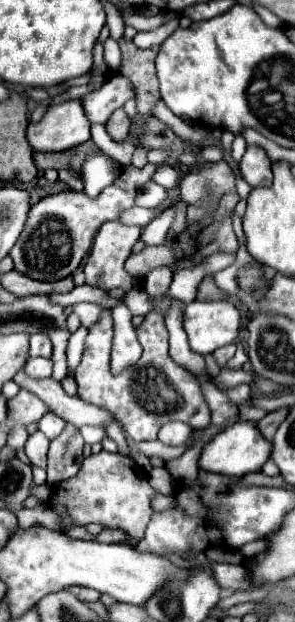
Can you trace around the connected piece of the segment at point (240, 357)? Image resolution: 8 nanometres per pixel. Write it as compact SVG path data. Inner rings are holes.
M238 341L236 342L237 345L237 353L235 353L235 357L223 367L223 369L239 369L245 361L247 361L247 353L243 351L243 345L239 343Z

